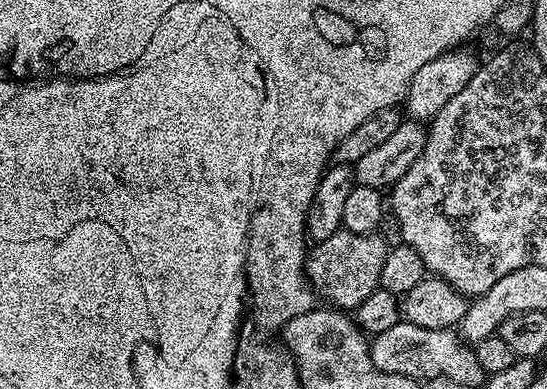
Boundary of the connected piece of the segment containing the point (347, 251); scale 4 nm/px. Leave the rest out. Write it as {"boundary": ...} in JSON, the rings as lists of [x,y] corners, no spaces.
{"boundary":[[[338,231],[330,235],[325,241],[313,244],[306,257],[306,276],[308,284],[317,294],[325,297],[329,306],[341,311],[355,311],[366,299],[366,295],[380,288],[380,276],[382,275],[382,263],[386,263],[386,255],[390,248],[389,242],[384,242],[376,233],[350,233]]]}

